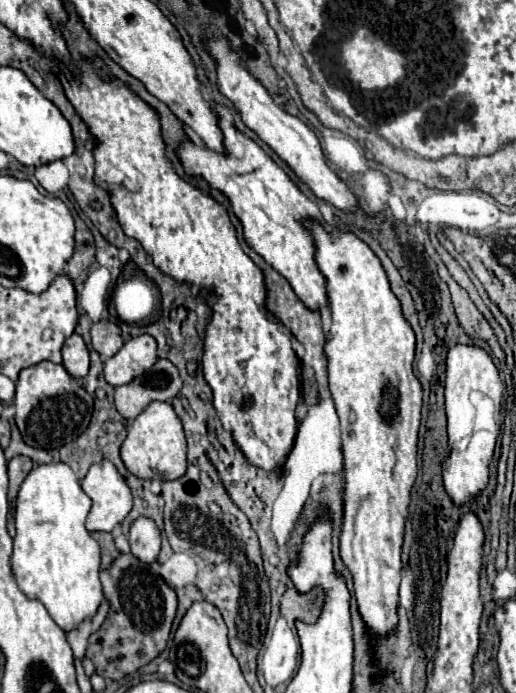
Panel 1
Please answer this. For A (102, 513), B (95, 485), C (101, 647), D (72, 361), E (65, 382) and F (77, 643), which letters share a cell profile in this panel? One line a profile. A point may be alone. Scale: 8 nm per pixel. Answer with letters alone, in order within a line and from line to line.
A B
C
D
E
F

